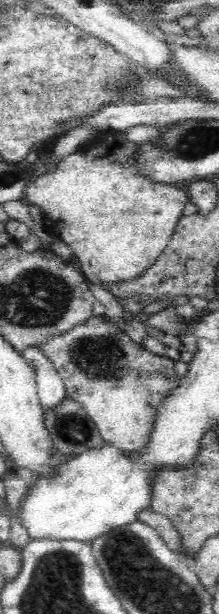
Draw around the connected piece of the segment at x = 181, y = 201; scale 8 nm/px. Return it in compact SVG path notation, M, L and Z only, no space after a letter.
M106 129L87 142L75 154L58 163L50 174L32 178L25 185L23 197L47 214L45 224L55 237L62 237L78 256L80 266L90 281L118 282L134 278L154 262L174 237L179 218L184 214L190 195L178 184L154 178L143 162L143 150L132 141L127 130Z

